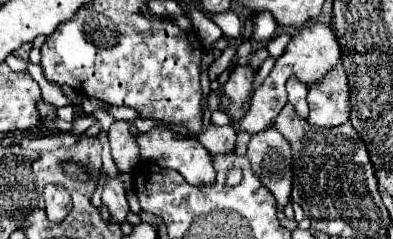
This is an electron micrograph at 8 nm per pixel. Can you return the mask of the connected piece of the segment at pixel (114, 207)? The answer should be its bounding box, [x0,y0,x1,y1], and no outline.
[103,173,131,223]

